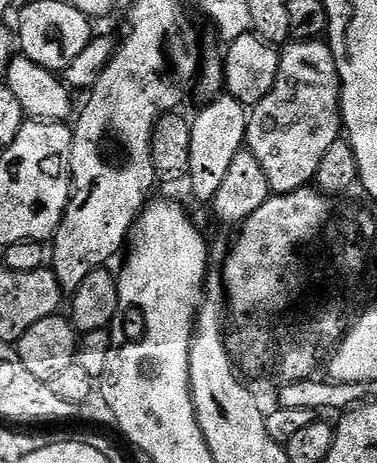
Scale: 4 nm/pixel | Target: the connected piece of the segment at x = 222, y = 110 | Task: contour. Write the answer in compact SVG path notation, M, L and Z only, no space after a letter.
M221 94L214 100L207 101L196 117L191 117L190 162L186 180L192 183L192 192L198 199L210 202L222 186L222 178L234 154L238 154L246 144L248 135L249 109L241 105L234 97Z

